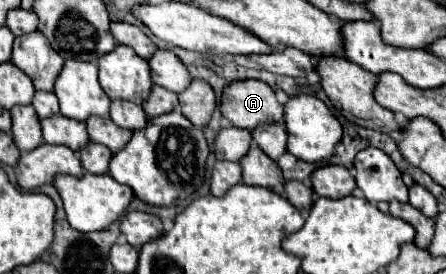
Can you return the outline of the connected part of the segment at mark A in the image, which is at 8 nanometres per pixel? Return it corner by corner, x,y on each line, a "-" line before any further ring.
243,80
239,84
229,84
221,98
223,116
237,128
253,130
261,124
283,124
283,106
277,102
273,88
261,80

